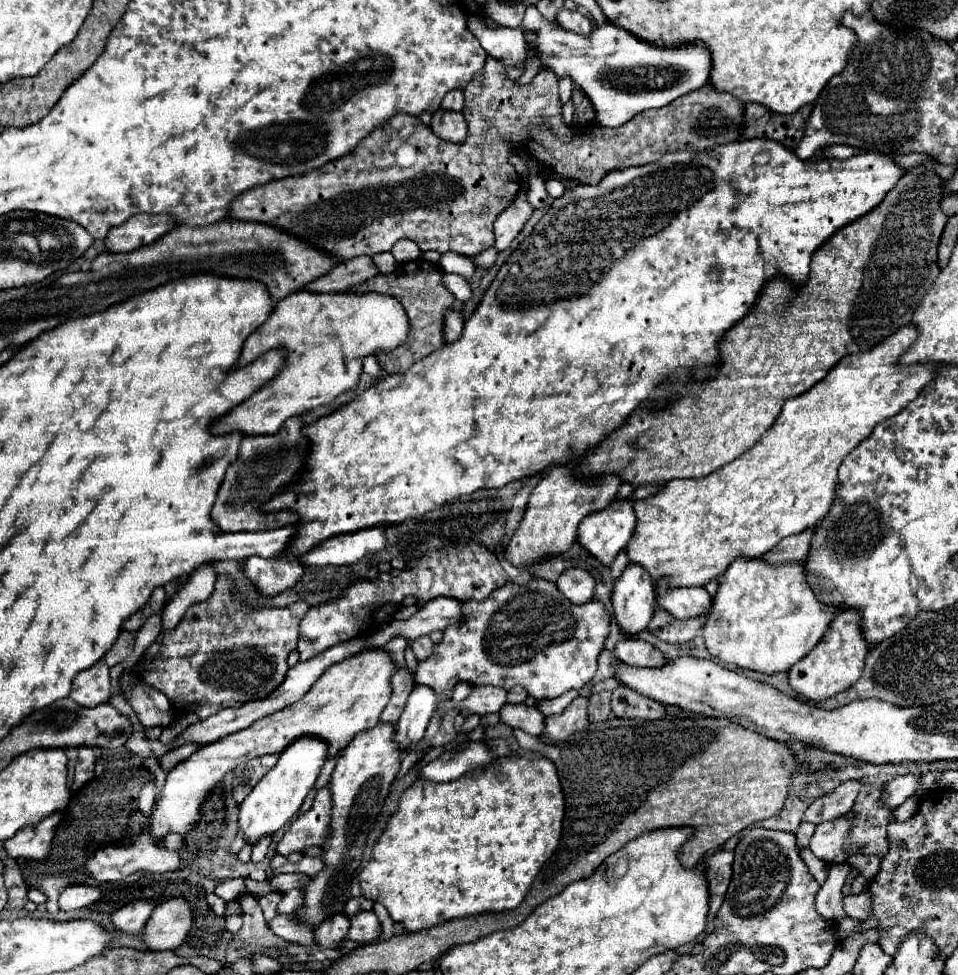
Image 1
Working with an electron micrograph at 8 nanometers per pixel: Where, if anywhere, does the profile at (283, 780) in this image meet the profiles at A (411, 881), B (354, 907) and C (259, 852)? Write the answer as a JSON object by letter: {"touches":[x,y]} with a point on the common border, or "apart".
{"A":"apart","B":"apart","C":{"touches":[261,838]}}

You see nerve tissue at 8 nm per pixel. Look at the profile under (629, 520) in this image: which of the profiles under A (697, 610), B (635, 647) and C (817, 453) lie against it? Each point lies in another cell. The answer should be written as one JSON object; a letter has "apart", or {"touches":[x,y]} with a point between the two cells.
{"A":"apart","B":"apart","C":{"touches":[634,527]}}

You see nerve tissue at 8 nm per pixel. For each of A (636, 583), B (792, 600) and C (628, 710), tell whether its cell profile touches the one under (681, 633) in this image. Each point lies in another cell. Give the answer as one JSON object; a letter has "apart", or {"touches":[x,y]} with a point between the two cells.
{"A":{"touches":[652,616]},"B":{"touches":[704,624]},"C":"apart"}

